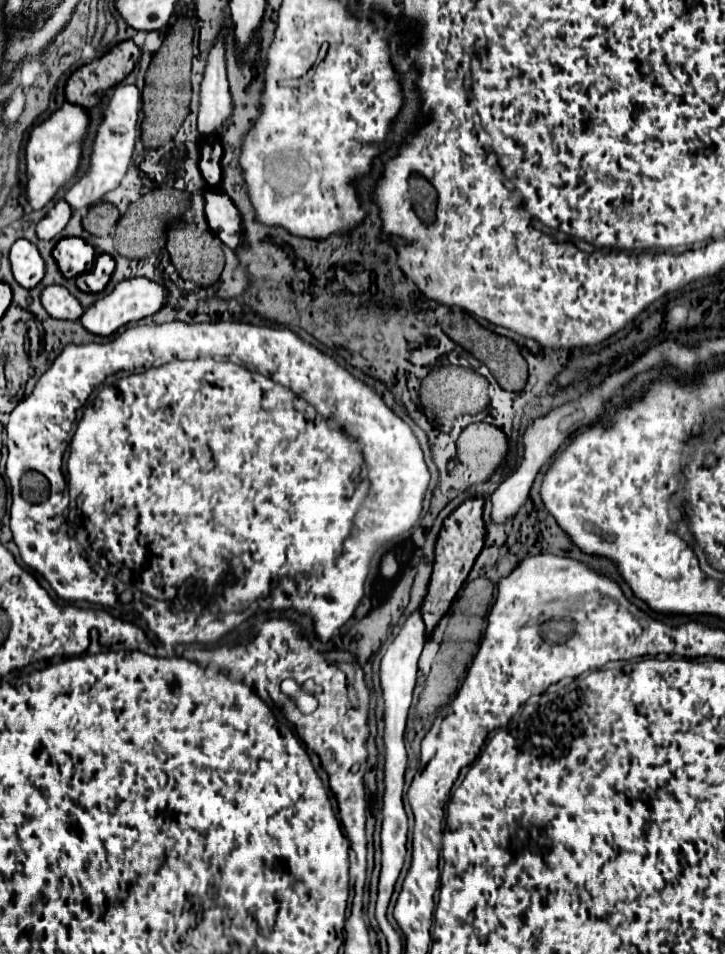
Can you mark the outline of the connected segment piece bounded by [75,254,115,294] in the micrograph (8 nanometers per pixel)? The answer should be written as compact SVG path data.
M99 254L99 256L95 258L93 268L91 268L89 272L83 272L83 274L79 274L79 276L75 278L75 280L77 280L77 288L83 290L83 292L93 292L93 294L97 294L97 292L101 292L101 290L107 286L107 282L111 280L113 270L115 270L115 260L113 260L113 256L109 256L109 254Z

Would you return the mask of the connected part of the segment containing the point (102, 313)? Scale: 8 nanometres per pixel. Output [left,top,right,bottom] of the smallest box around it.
[81,278,169,336]

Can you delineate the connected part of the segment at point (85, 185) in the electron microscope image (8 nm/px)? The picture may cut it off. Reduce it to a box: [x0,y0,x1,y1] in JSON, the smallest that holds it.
[65,84,141,208]

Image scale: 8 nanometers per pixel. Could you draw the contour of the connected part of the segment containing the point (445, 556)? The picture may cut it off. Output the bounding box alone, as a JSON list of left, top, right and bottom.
[419,498,485,638]

